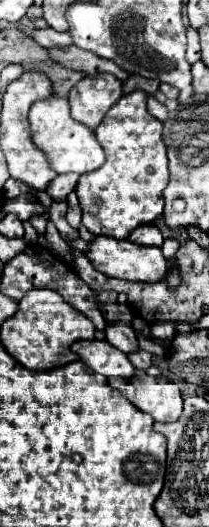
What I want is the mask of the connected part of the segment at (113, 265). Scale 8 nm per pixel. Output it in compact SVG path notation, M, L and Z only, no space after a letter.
M97 237L91 243L91 249L87 253L91 263L97 267L97 271L117 277L117 279L131 279L131 281L145 281L145 283L157 283L167 277L167 259L163 257L159 247L145 247L135 245L127 239L113 239L113 237Z

